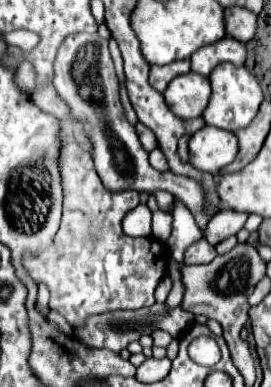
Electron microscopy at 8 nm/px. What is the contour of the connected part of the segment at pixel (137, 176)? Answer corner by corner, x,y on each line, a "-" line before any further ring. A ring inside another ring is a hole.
86,32
68,36
62,42
62,48
58,50
58,56
54,60
54,86
58,94
72,108
74,118
86,120
92,126
88,136
94,144
94,164
104,188
114,192
168,190
188,206
204,236
206,224
210,222
212,216
206,216
206,212
202,212
202,204
206,204
206,196
202,196
202,184
198,184
198,180
190,180
188,176
174,176
174,172
158,172
150,166
148,154
140,146
134,126
128,124
124,116
124,108
118,96
118,78
114,72
112,56
108,52
108,40
100,38
98,34
86,34
-
100,130
108,130
104,134
102,144
100,144

